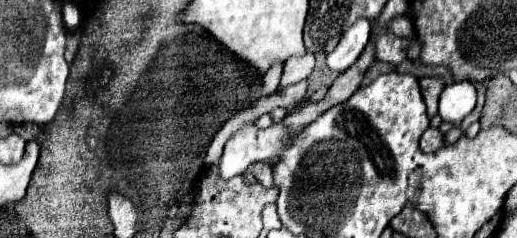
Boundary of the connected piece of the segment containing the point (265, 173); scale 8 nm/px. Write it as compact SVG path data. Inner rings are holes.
M255 162L249 166L249 172L255 174L257 182L261 182L265 188L271 188L273 186L273 170L271 166L267 166L265 162Z

